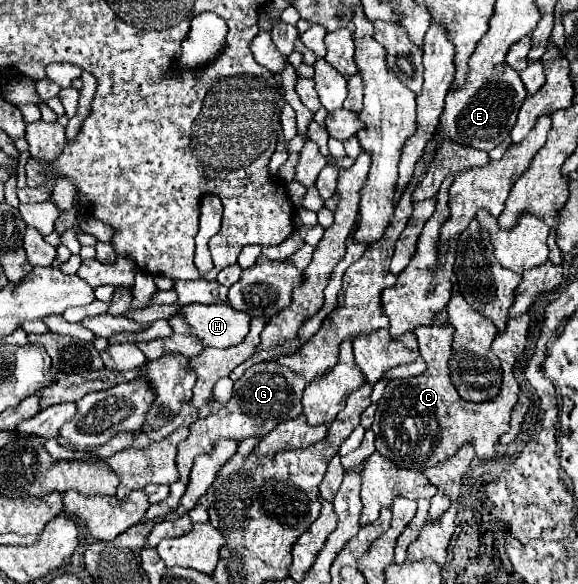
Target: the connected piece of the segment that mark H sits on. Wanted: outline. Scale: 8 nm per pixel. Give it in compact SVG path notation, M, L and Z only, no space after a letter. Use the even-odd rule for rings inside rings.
M190 303L190 305L182 305L178 309L178 315L192 327L192 335L198 337L204 347L220 347L220 349L226 349L226 347L238 345L238 341L242 341L246 337L248 325L250 325L250 315L248 313L234 311L226 303L222 303L222 305Z

